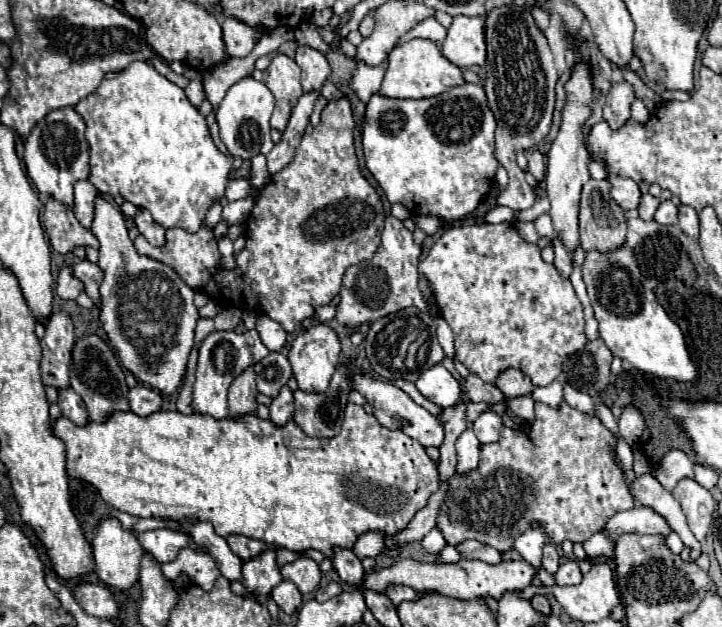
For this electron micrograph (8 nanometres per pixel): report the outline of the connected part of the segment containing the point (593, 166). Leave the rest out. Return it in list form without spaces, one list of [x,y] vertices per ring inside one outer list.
[[[591,159],[589,163],[589,173],[593,179],[605,179],[607,177],[607,167],[601,159]]]

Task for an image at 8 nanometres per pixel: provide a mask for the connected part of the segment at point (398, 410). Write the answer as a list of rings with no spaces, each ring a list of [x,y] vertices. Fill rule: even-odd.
[[[369,373],[353,375],[353,383],[355,383],[355,389],[373,407],[373,415],[379,419],[381,425],[385,425],[389,429],[401,429],[407,437],[419,441],[423,447],[439,447],[443,443],[443,425],[441,425],[441,421],[435,415],[431,415],[427,409],[417,405],[407,393],[403,393],[401,389],[397,389],[391,383],[373,381]]]

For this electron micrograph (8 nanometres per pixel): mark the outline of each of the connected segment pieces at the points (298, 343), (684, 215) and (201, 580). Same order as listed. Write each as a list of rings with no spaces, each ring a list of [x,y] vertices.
[[[315,323],[311,325],[309,329],[301,331],[291,349],[289,349],[289,363],[293,367],[293,375],[297,379],[297,385],[299,389],[303,391],[309,391],[309,393],[323,393],[327,391],[329,387],[329,381],[331,381],[331,375],[339,363],[339,355],[341,355],[341,345],[339,345],[339,337],[337,333],[325,325],[325,323]]]
[[[681,205],[679,207],[679,229],[689,235],[689,237],[699,237],[699,217],[697,217],[697,211],[687,207],[687,205]]]
[[[181,549],[175,561],[161,565],[161,571],[169,581],[175,581],[179,575],[187,575],[189,581],[199,585],[203,591],[211,591],[215,579],[221,575],[209,553],[197,553],[193,549]]]

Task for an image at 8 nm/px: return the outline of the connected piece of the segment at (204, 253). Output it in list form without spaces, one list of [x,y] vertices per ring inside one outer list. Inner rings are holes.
[[[347,97],[325,105],[321,111],[321,123],[303,137],[293,161],[275,173],[271,183],[259,191],[257,203],[245,227],[247,245],[243,251],[233,255],[237,263],[235,269],[225,269],[219,263],[219,249],[215,249],[213,229],[205,223],[195,233],[187,233],[185,229],[167,229],[167,241],[163,247],[155,247],[143,235],[139,235],[133,241],[137,253],[173,267],[191,289],[203,291],[221,307],[239,307],[265,313],[287,333],[293,333],[295,327],[305,319],[311,319],[319,307],[331,303],[341,289],[345,271],[351,265],[371,259],[381,243],[385,211],[377,191],[359,171],[353,147],[353,129],[355,123]]]

